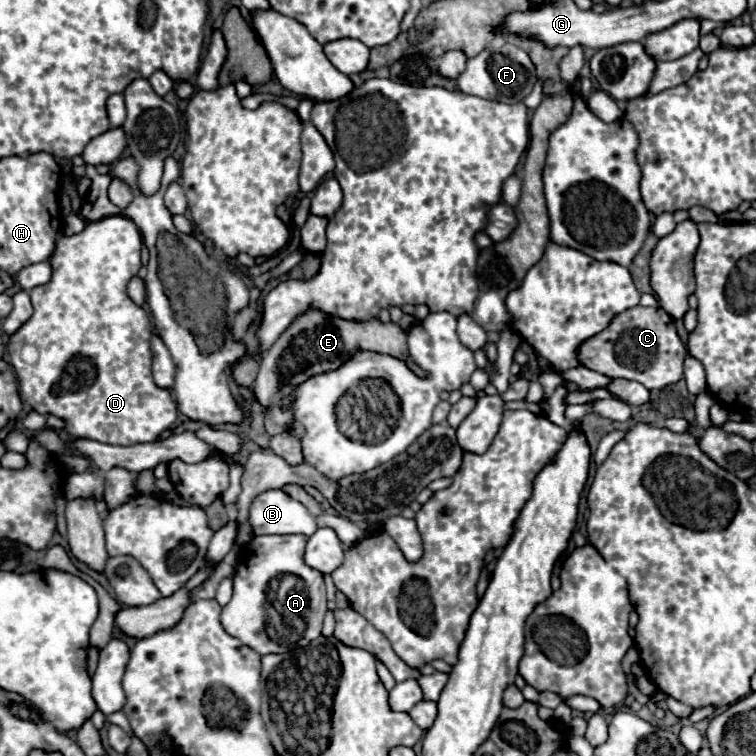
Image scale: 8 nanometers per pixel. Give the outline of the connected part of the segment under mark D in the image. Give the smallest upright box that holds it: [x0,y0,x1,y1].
[7,215,177,445]

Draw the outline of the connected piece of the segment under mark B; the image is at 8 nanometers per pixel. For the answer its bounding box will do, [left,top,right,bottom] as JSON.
[249,489,315,535]

